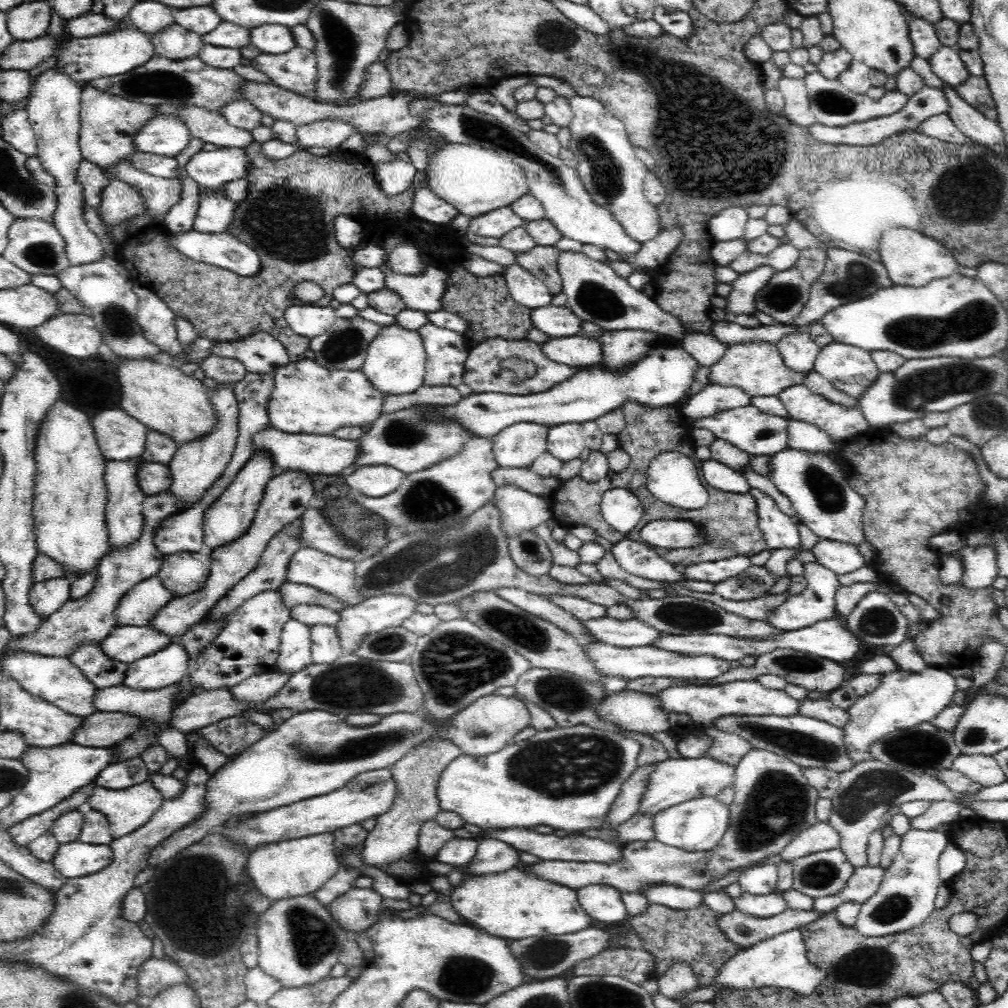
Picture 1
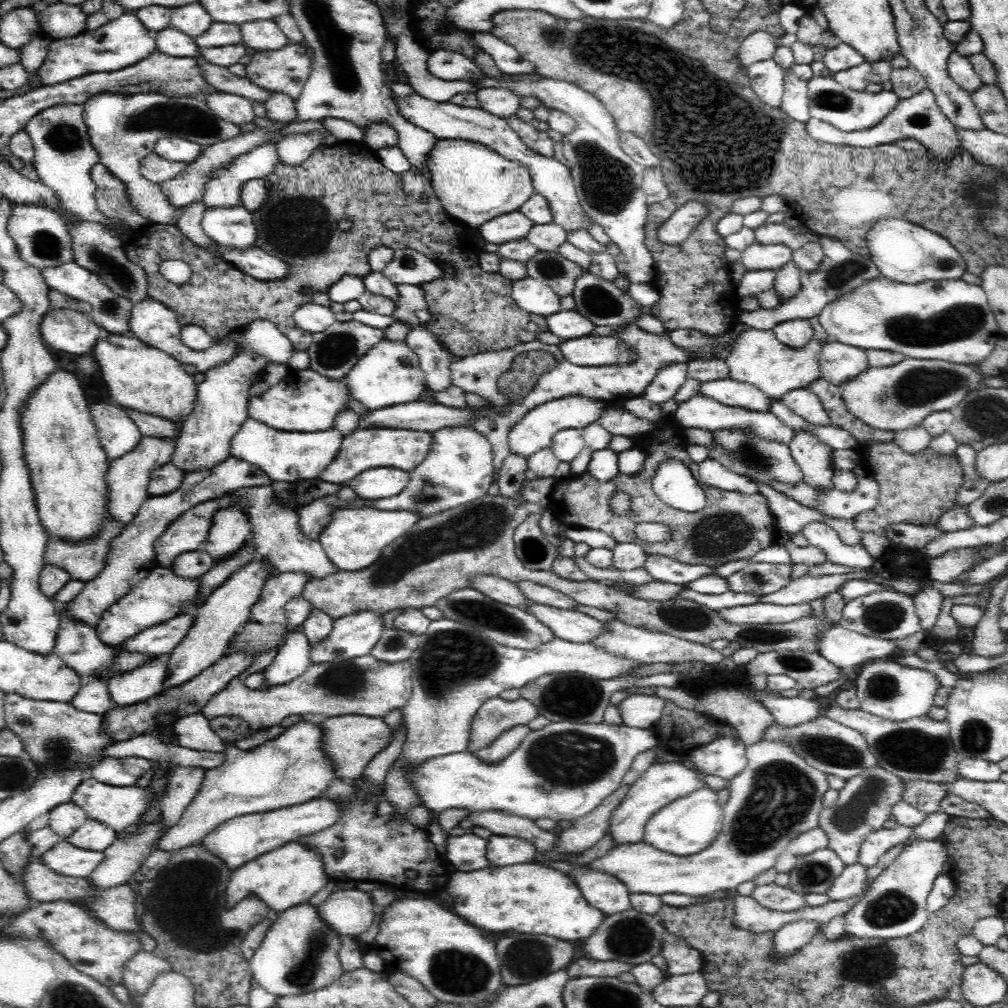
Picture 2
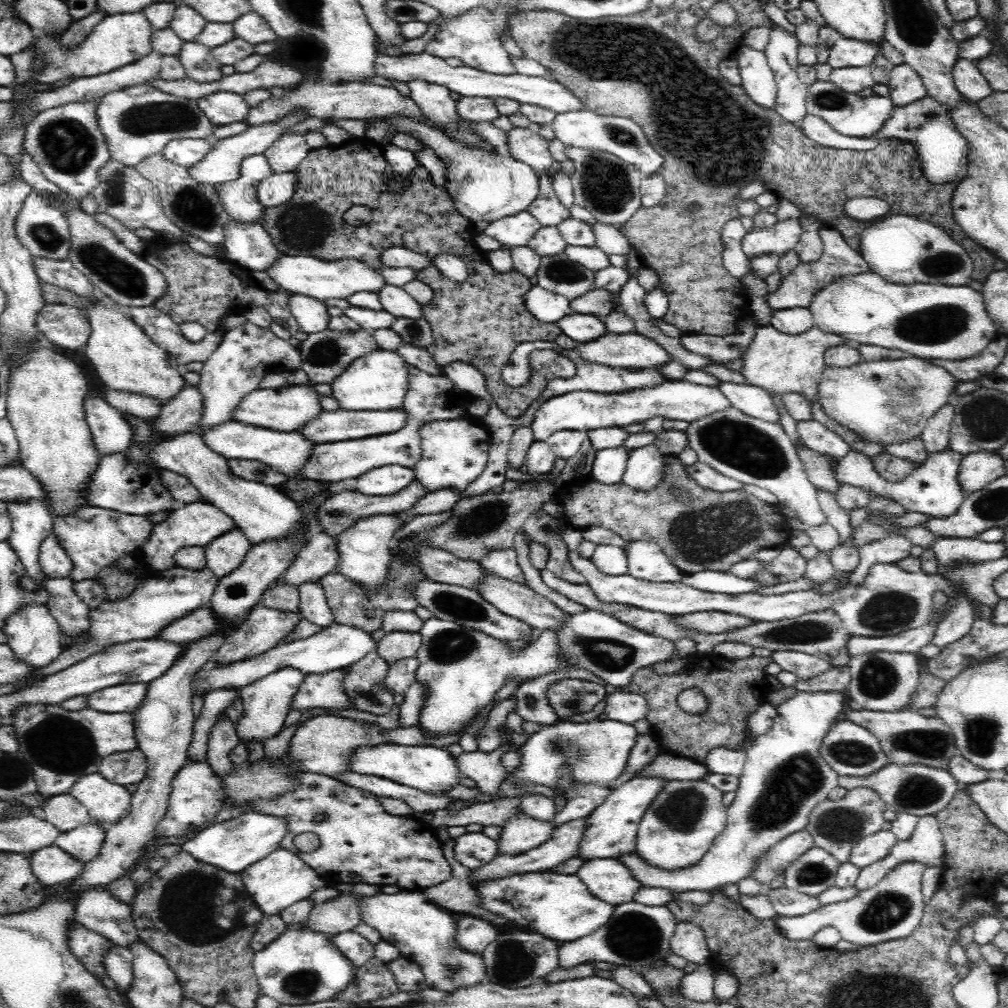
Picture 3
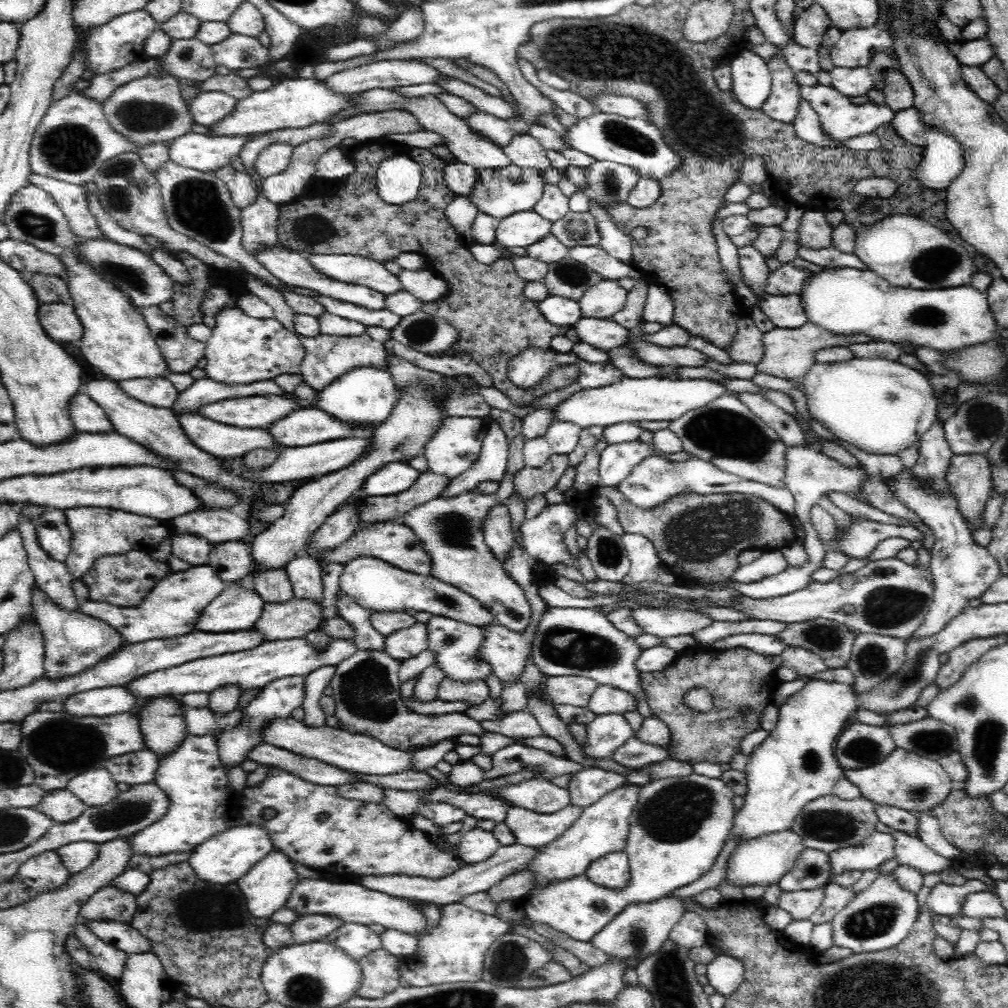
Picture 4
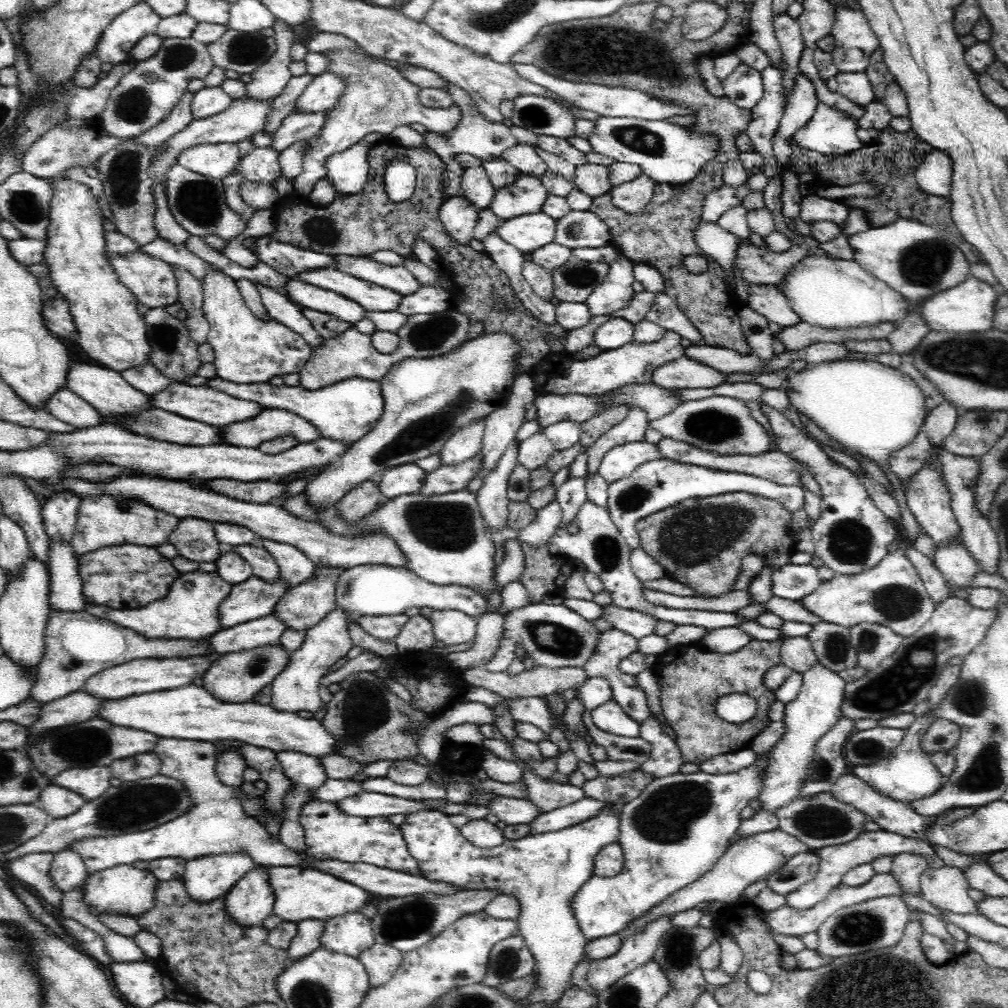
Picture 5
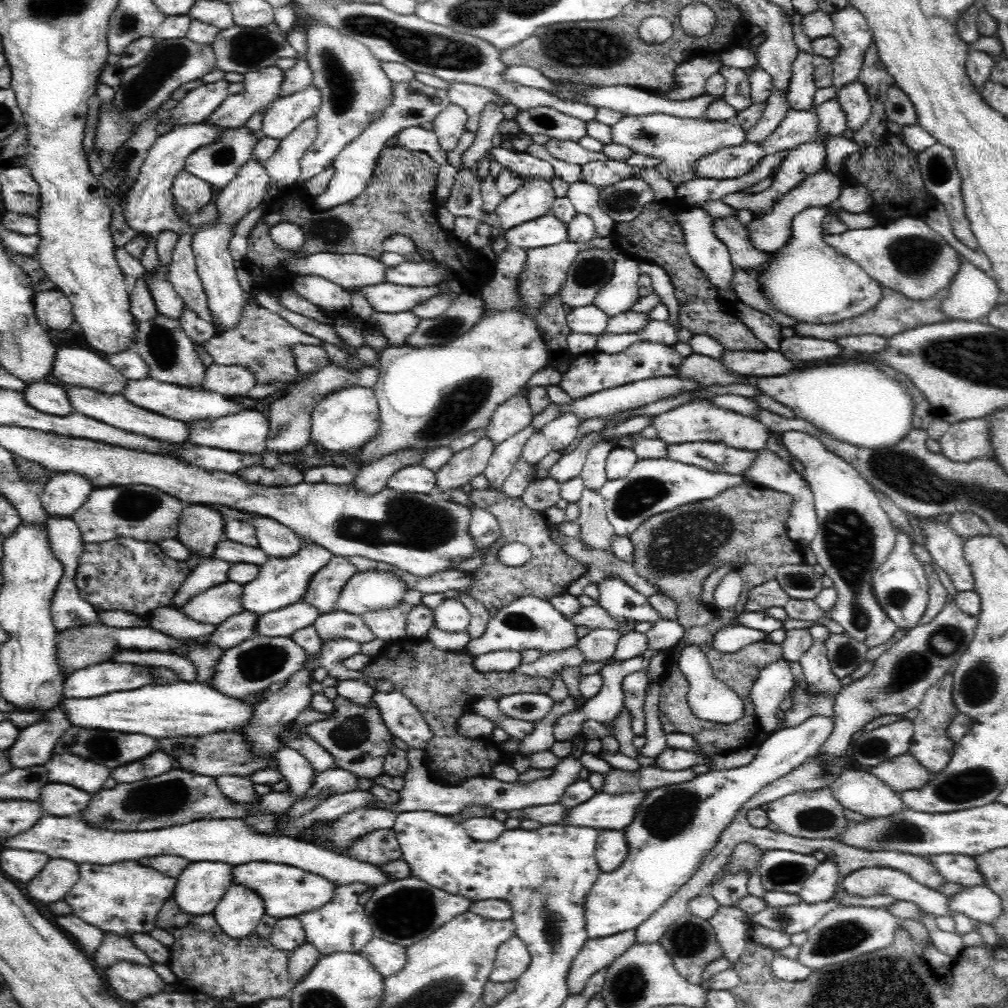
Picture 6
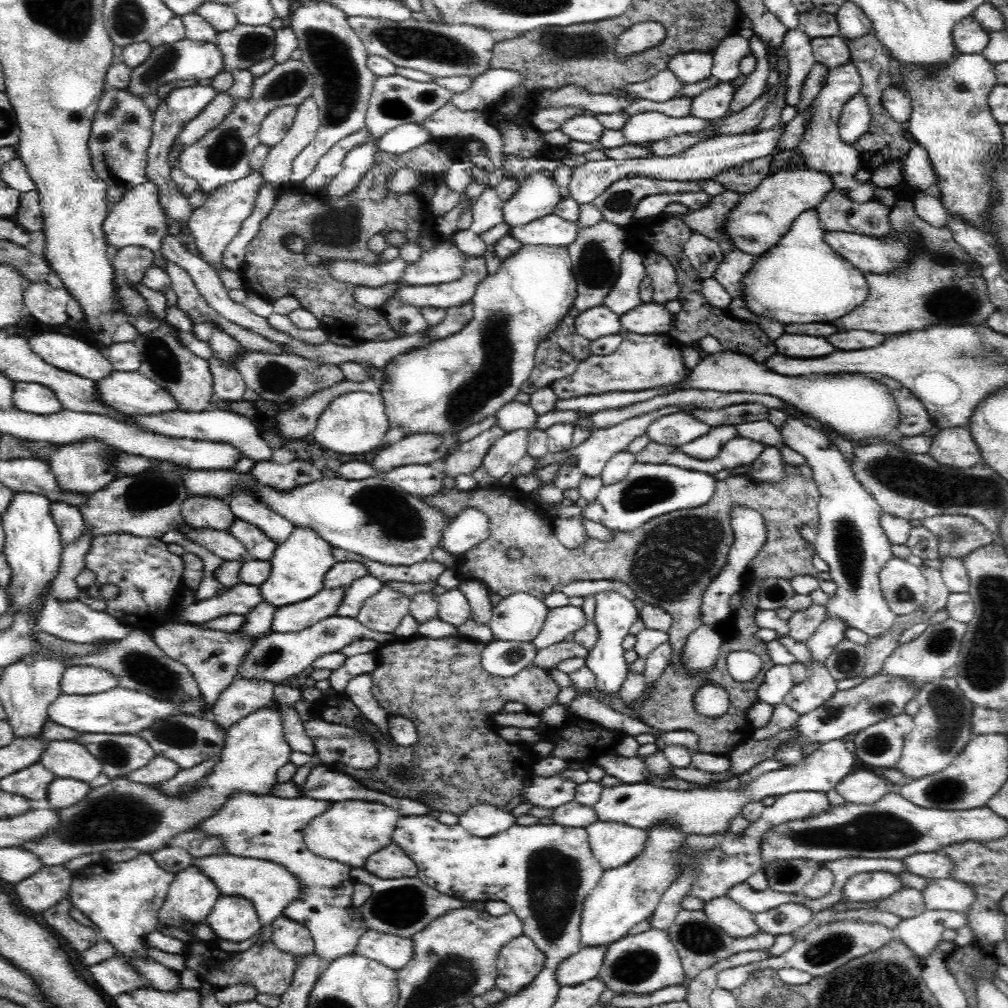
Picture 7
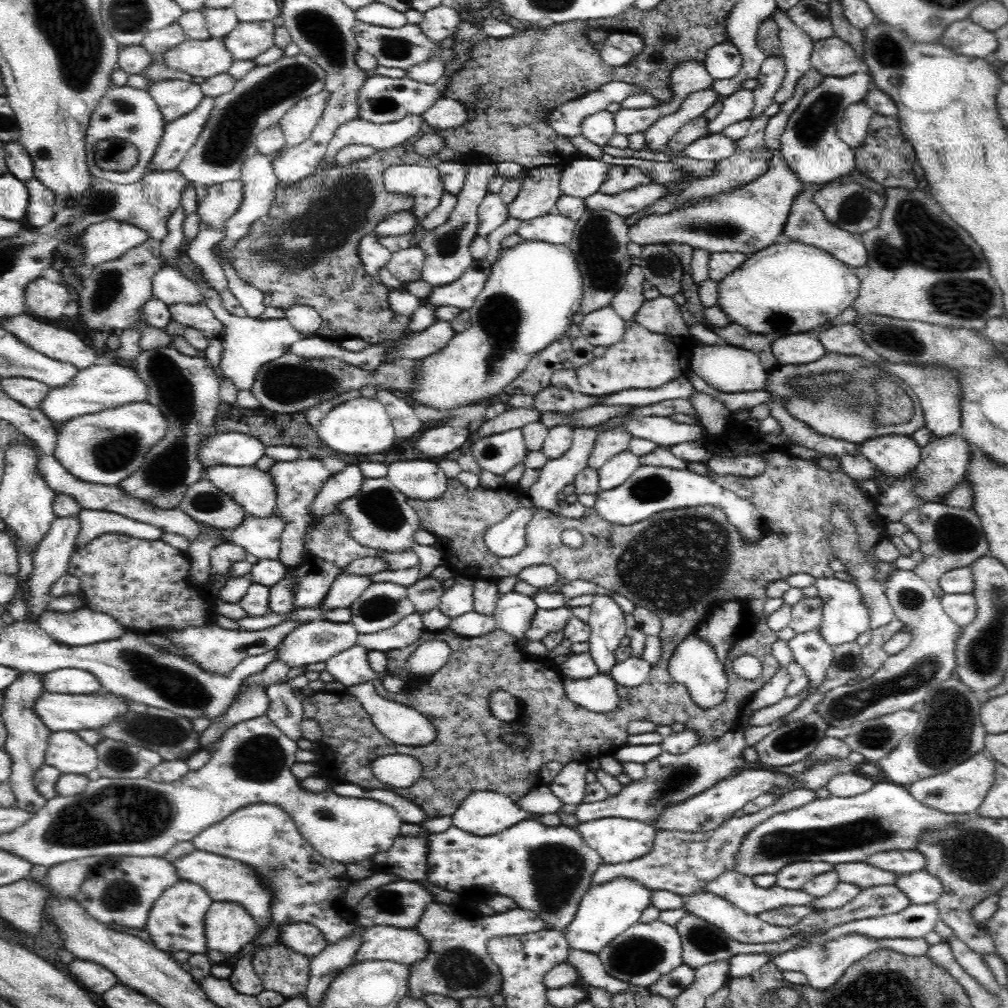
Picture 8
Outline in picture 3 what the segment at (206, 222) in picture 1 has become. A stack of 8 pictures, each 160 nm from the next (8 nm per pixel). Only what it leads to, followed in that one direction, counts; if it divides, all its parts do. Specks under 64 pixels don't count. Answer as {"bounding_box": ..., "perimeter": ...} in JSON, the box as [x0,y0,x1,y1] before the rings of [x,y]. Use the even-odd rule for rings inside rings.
{"bounding_box":[221,217,282,272],"perimeter":[[[229,217],[222,231],[224,240],[221,246],[229,261],[249,272],[266,271],[282,254],[258,222],[243,222]]]}

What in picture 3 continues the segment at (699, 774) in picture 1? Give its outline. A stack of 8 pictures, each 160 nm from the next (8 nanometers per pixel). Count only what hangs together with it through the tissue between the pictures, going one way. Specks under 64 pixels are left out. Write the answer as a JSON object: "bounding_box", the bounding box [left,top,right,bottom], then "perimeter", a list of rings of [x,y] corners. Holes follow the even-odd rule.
{"bounding_box":[578,777,668,861],"perimeter":[[[636,777],[630,782],[624,782],[620,788],[612,791],[598,808],[595,808],[587,820],[587,829],[581,840],[578,857],[590,861],[593,859],[616,859],[620,856],[634,853],[638,827],[648,807],[662,794],[668,786],[668,780],[658,777]]]}

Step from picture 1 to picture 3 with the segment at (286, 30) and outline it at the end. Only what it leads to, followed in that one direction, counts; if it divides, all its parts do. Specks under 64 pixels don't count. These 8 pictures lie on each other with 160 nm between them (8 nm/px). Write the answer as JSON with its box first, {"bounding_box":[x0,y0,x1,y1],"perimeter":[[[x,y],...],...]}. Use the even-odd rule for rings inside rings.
{"bounding_box":[233,11,279,47],"perimeter":[[[254,11],[235,20],[233,27],[235,36],[252,44],[253,47],[262,43],[275,43],[279,39],[266,19]]]}

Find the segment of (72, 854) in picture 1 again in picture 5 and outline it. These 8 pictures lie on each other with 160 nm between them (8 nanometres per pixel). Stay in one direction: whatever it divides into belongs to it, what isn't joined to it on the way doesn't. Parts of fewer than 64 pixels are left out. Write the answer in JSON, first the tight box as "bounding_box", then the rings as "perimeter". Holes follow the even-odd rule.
{"bounding_box":[8,853,63,906],"perimeter":[[[54,853],[28,854],[8,862],[8,869],[15,880],[26,882],[52,906],[59,906],[63,892],[53,884],[50,876],[54,856]]]}

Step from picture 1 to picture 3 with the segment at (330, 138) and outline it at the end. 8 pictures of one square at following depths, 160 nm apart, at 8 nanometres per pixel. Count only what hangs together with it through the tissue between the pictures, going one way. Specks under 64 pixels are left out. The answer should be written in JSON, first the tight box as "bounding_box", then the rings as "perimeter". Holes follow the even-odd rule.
{"bounding_box":[263,134,312,173],"perimeter":[[[302,134],[282,135],[263,153],[266,155],[274,173],[290,173],[296,170],[312,148]]]}

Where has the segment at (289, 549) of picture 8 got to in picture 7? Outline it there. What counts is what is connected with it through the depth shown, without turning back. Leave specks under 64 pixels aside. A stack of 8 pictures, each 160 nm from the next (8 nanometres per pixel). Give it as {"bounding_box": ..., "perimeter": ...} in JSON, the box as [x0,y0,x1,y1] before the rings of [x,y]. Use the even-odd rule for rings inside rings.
{"bounding_box":[249,459,325,490],"perimeter":[[[294,459],[287,464],[273,461],[254,461],[249,472],[260,484],[276,490],[292,490],[294,486],[304,486],[325,476],[324,471],[315,468],[312,463]]]}

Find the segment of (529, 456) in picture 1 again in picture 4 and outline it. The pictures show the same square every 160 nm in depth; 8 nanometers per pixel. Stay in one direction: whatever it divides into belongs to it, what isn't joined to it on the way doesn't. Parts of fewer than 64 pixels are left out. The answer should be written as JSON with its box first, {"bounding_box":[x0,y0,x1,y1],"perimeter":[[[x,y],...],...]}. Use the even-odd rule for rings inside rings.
{"bounding_box":[554,378,729,428],"perimeter":[[[627,378],[612,386],[582,390],[570,394],[566,400],[558,402],[554,411],[554,420],[570,422],[583,428],[590,426],[613,425],[621,422],[660,422],[660,420],[673,421],[683,414],[709,405],[714,399],[729,394],[724,386],[705,379],[670,380],[669,378]]]}

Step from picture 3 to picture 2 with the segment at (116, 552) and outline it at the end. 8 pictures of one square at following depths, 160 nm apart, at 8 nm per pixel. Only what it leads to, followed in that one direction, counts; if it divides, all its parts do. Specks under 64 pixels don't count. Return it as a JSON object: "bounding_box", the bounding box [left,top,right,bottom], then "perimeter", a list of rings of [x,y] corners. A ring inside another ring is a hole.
{"bounding_box":[42,518,121,582],"perimeter":[[[106,518],[101,533],[91,541],[66,543],[50,537],[42,556],[45,564],[62,567],[72,580],[88,582],[102,570],[106,562],[106,544],[120,534],[121,524]]]}

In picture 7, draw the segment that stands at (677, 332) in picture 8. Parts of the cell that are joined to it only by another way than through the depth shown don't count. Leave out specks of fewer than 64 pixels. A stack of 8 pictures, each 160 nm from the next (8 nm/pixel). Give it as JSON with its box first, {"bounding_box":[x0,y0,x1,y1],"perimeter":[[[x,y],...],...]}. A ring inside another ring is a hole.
{"bounding_box":[619,303,674,334],"perimeter":[[[641,303],[619,317],[622,330],[634,334],[664,334],[672,329],[674,314],[669,314],[662,304]]]}

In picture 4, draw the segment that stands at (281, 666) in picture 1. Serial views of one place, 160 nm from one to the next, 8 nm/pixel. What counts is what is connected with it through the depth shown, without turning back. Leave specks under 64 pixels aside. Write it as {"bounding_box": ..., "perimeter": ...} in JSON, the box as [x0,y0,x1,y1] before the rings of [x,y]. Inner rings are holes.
{"bounding_box":[217,675,305,767],"perimeter":[[[302,675],[280,678],[276,681],[268,682],[268,685],[260,688],[246,706],[240,707],[240,712],[243,714],[241,722],[237,723],[237,726],[229,727],[221,733],[222,736],[218,740],[217,748],[223,767],[243,766],[247,763],[246,754],[252,748],[264,743],[264,738],[262,738],[264,730],[278,719],[290,718],[292,712],[298,706],[301,706],[304,691],[305,677]]]}

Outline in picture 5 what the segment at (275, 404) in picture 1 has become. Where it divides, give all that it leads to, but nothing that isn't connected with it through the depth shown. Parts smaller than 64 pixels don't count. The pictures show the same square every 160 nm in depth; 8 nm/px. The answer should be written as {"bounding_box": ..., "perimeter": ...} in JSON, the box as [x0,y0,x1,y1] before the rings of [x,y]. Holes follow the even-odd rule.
{"bounding_box":[149,383,265,427],"perimeter":[[[174,383],[168,390],[159,392],[153,397],[149,397],[152,406],[156,409],[167,410],[183,416],[203,422],[204,424],[225,427],[237,422],[246,422],[250,418],[254,418],[260,414],[265,408],[260,406],[257,402],[240,400],[239,398],[231,397],[222,392],[214,392],[209,390],[206,386],[187,386],[183,383]]]}

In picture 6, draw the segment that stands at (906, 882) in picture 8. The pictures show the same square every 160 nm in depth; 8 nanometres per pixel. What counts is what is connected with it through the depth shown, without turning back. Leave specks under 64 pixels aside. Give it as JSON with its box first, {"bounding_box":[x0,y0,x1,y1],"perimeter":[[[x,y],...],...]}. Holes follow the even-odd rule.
{"bounding_box":[949,885,1003,924],"perimeter":[[[986,885],[964,887],[958,894],[949,897],[949,907],[953,912],[966,914],[972,920],[986,924],[992,924],[1003,913],[1002,899]]]}

